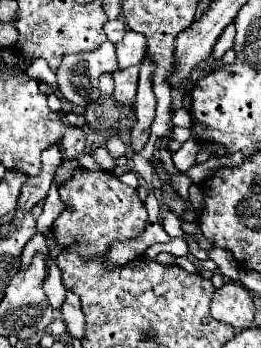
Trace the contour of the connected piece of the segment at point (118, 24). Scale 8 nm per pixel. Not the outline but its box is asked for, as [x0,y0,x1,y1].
[106,19,126,44]

